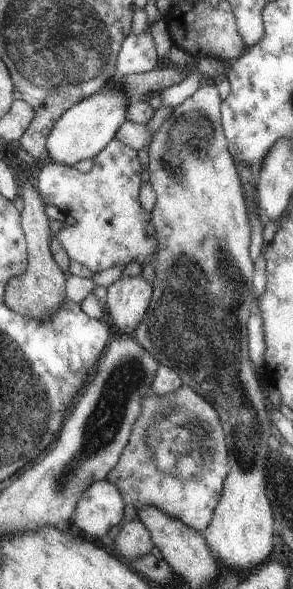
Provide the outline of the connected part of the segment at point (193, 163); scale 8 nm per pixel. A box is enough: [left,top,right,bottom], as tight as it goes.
[132,81,272,573]

